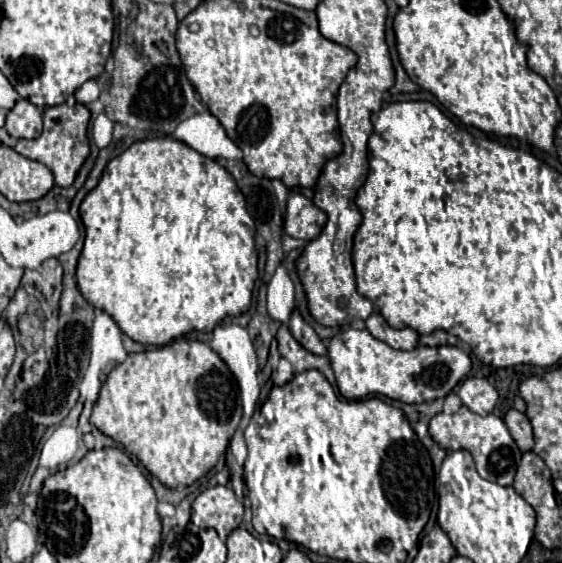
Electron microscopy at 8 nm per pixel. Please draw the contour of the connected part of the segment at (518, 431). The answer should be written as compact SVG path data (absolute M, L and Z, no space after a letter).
M510 409L506 413L506 417L504 417L504 423L508 425L508 431L512 433L512 439L516 441L516 445L522 451L532 451L532 447L534 447L534 433L532 433L532 425L530 425L526 413Z

